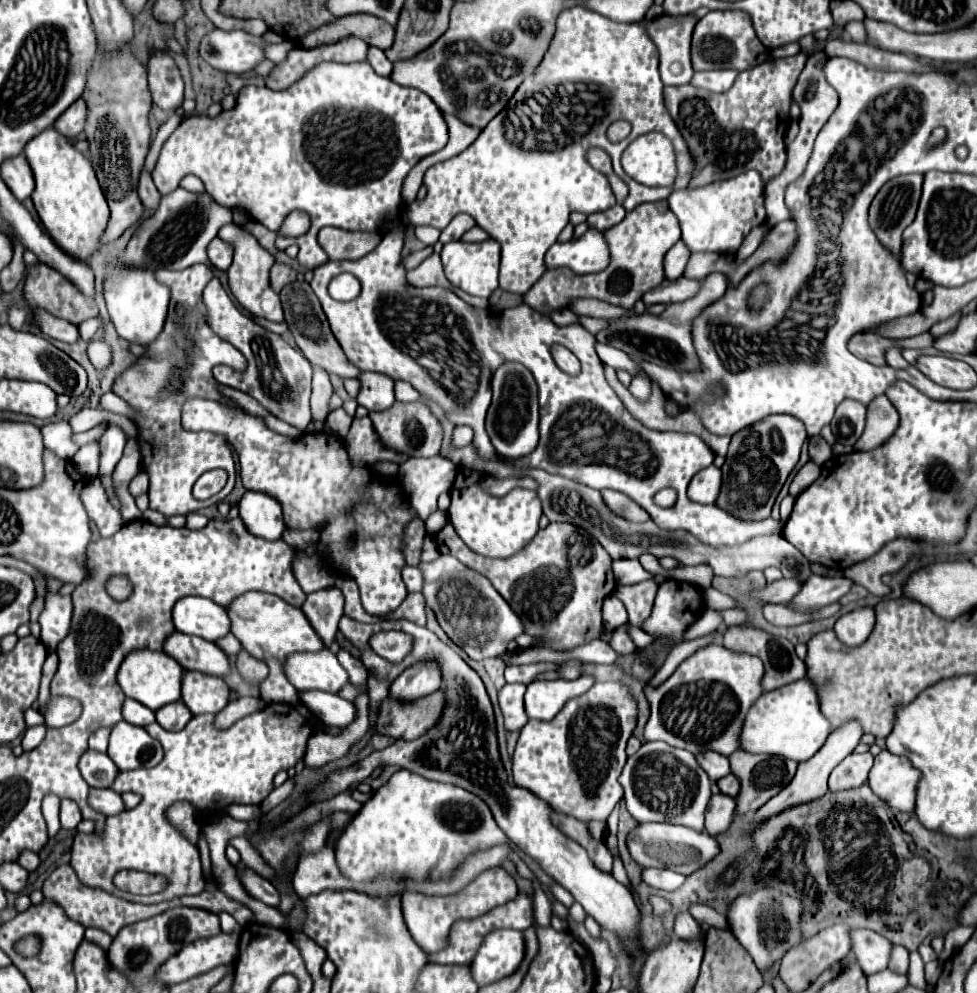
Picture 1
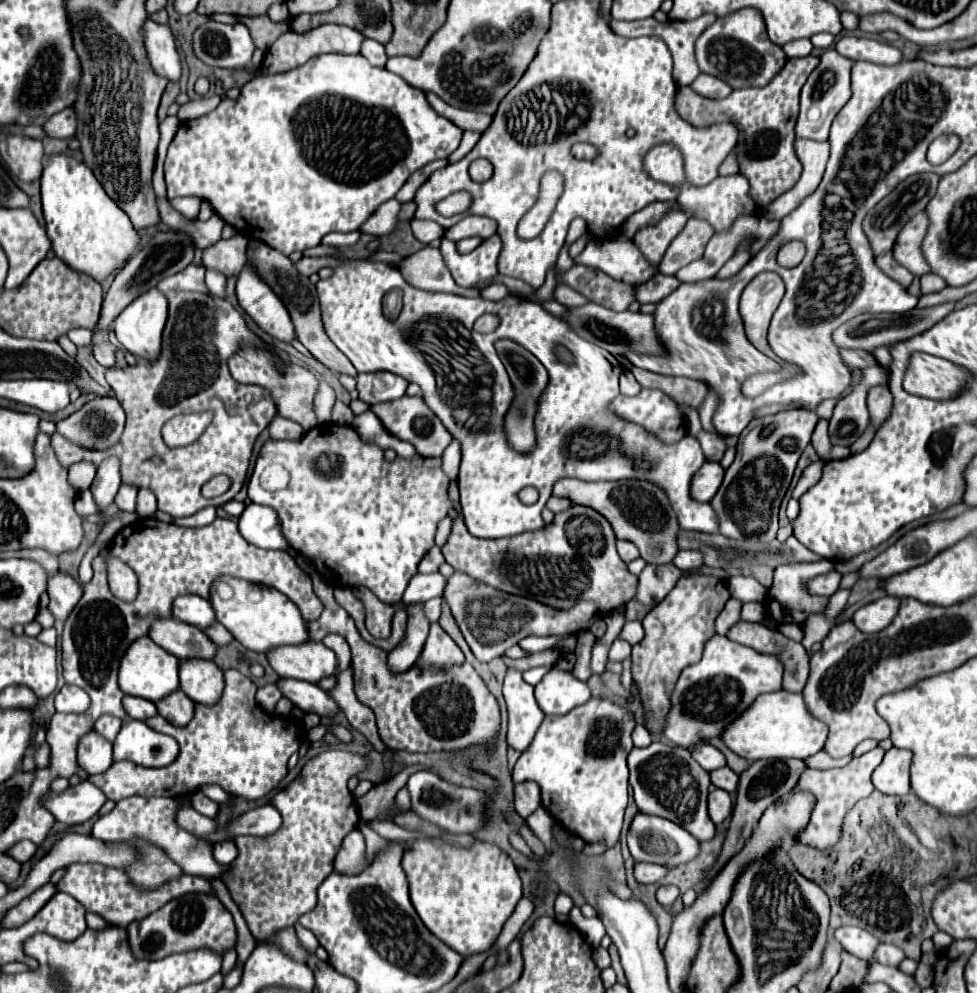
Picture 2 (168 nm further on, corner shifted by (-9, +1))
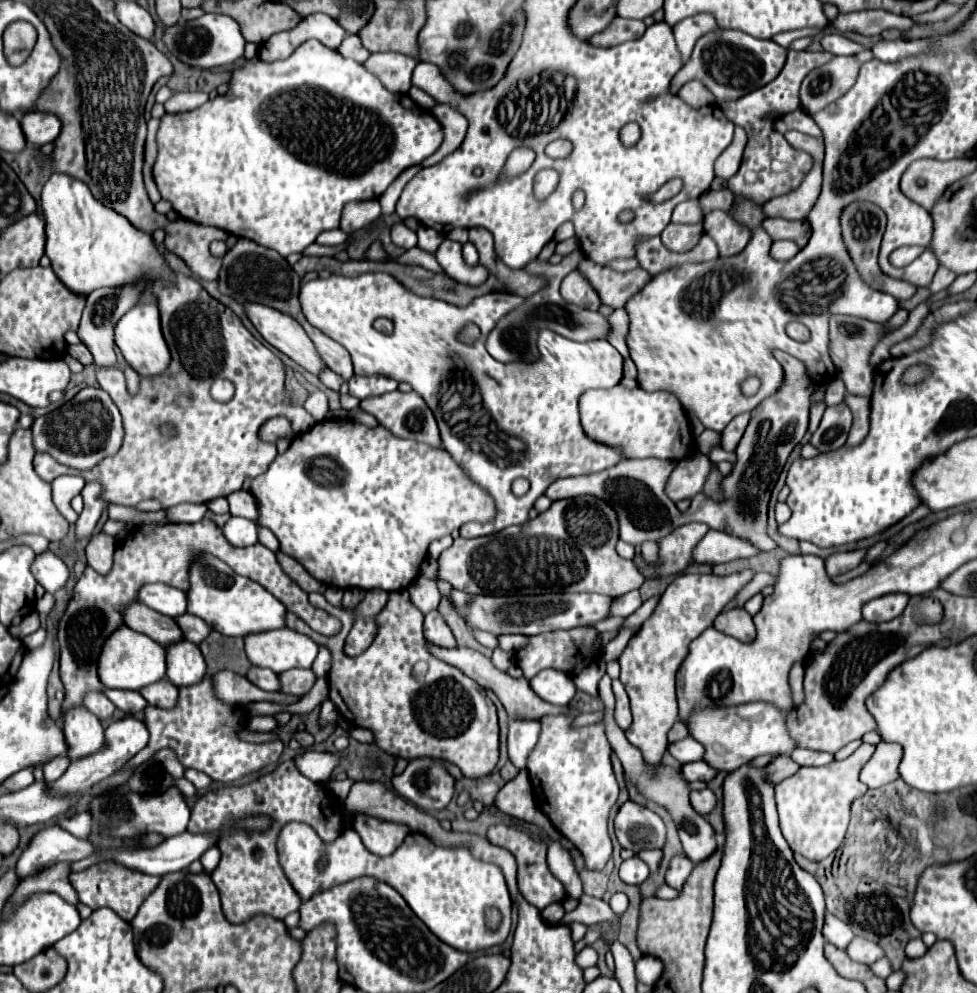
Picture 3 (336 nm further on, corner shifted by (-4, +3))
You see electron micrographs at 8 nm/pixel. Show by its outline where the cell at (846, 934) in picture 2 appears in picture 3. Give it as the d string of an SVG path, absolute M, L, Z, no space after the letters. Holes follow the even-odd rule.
M826 912L826 920L824 920L822 934L824 934L826 942L830 942L830 944L834 944L836 948L842 948L842 950L854 938L854 932L848 928L848 924L844 924L840 918L832 916L830 912Z

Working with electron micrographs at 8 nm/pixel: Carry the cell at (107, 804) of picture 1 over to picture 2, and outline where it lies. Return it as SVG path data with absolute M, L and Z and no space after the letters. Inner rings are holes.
M87 780L79 782L73 788L69 786L61 794L49 792L43 798L43 806L55 816L55 820L65 824L81 824L93 818L105 802L105 794Z

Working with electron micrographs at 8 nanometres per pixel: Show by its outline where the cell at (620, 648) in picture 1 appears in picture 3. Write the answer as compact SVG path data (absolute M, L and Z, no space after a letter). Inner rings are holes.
M612 680L612 690L614 690L614 696L616 696L616 722L622 730L626 730L630 724L632 724L632 714L630 714L630 702L628 702L628 696L626 696L626 690L622 686L620 680Z

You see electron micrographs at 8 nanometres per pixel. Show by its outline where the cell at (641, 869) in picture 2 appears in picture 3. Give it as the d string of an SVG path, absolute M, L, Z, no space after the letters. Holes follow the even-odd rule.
M632 856L628 860L622 862L620 866L620 880L624 880L626 884L642 884L648 878L650 870L646 866L646 862L642 862L638 856Z

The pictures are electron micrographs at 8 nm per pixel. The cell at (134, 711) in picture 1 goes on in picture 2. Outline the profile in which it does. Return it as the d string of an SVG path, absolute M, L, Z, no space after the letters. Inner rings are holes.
M125 696L123 698L123 706L127 710L127 714L135 720L147 720L151 716L157 716L157 706L145 698L137 698L137 696Z

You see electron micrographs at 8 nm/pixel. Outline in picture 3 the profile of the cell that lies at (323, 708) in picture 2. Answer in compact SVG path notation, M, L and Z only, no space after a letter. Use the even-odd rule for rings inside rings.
M252 666L246 674L246 678L256 684L258 688L262 690L270 690L270 692L276 692L280 688L280 682L278 682L278 676L272 672L272 670L266 670L266 668L258 668L258 666Z

